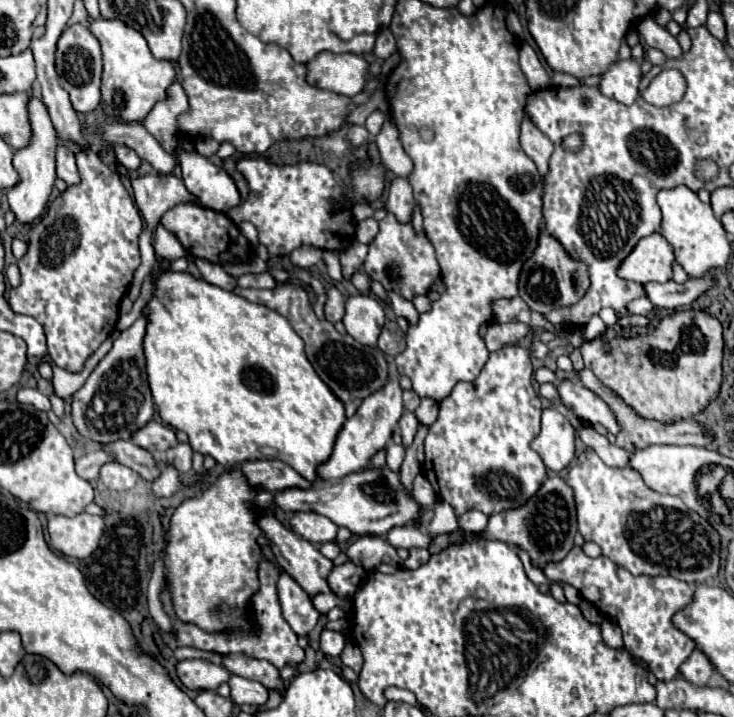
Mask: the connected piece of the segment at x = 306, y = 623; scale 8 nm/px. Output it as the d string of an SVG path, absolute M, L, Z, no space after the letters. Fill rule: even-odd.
M283 572L277 582L277 594L283 610L283 618L291 626L291 630L301 636L309 634L313 630L313 608L309 596L303 592L303 588L287 574Z

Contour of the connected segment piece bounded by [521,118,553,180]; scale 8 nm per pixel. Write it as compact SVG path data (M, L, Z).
M523 118L521 124L521 146L525 154L535 162L541 178L545 180L549 172L549 158L553 154L553 142L541 130L537 130L537 126L533 126L527 118Z

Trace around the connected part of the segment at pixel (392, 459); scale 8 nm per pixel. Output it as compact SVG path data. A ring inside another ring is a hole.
M389 444L387 446L387 466L393 472L399 472L403 458L405 458L405 448L403 446L397 446L397 444Z

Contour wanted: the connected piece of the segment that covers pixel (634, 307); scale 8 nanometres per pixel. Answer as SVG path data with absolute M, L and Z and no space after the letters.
M646 297L638 298L631 301L627 305L627 308L630 313L636 313L638 315L646 316L650 315L654 309L653 305Z

